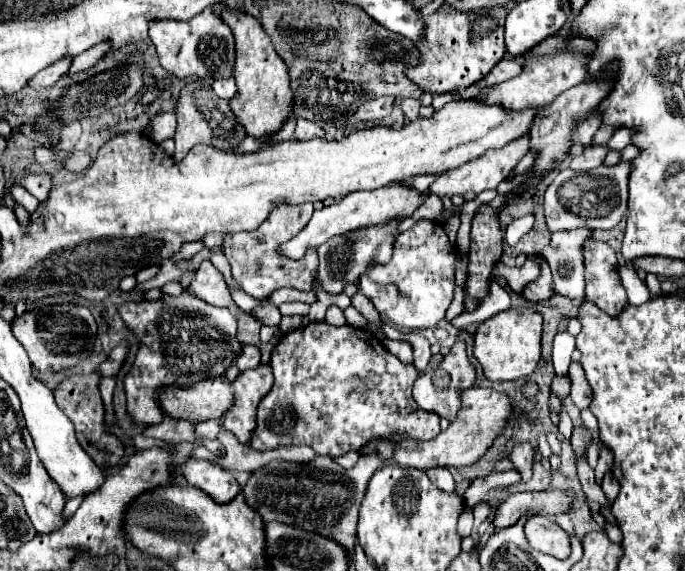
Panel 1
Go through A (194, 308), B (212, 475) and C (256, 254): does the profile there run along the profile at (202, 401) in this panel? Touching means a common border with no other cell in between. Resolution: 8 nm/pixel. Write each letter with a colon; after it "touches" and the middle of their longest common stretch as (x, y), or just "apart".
A: touches (181, 386)
B: apart
C: apart

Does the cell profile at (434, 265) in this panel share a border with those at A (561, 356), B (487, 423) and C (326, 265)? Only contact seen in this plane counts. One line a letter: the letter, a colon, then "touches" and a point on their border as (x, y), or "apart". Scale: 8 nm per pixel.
A: apart
B: apart
C: touches (382, 263)

